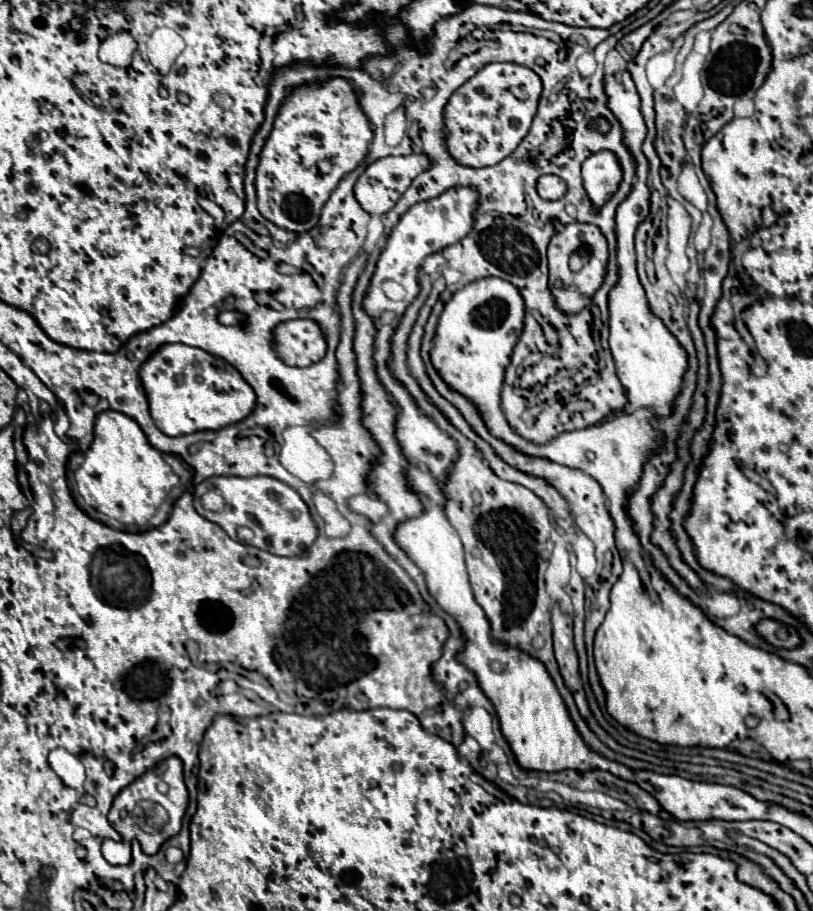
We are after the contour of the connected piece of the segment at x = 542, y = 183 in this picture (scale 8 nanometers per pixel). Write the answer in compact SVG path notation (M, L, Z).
M542 175L538 179L536 189L538 189L538 195L542 199L548 199L548 201L556 201L556 199L562 199L566 195L566 183L558 175Z

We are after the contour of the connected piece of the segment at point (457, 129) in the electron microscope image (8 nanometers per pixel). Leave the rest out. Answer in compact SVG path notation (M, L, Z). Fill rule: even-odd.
M490 63L482 67L450 97L444 117L448 127L448 151L462 165L486 167L508 157L526 137L536 115L542 93L542 79L534 71L518 63ZM448 115L454 125L448 125ZM466 121L466 123L462 123ZM474 123L474 125L470 125Z

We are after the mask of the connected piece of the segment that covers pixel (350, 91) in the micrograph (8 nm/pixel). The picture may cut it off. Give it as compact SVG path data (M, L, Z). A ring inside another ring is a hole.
M330 79L294 89L280 107L274 129L260 153L256 169L258 211L282 229L308 233L318 225L320 211L338 181L365 160L372 137L358 95L346 79ZM324 159L331 161L332 171L320 175L316 165Z

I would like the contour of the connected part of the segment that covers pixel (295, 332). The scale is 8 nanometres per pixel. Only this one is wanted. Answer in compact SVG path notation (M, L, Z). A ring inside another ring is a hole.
M294 319L280 323L274 331L278 355L292 367L308 367L326 355L326 337L312 319Z

